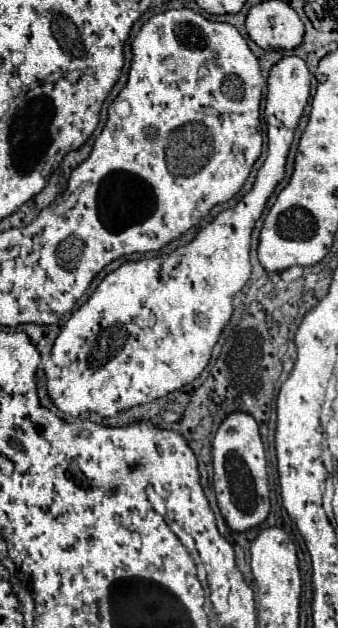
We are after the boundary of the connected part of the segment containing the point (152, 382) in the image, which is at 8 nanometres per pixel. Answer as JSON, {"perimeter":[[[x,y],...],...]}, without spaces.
{"perimeter":[[[287,55],[277,65],[273,65],[269,73],[265,105],[269,155],[257,173],[253,189],[235,207],[221,211],[207,227],[197,233],[197,237],[189,245],[179,247],[175,253],[123,263],[119,269],[109,273],[99,283],[95,293],[87,299],[87,303],[69,317],[53,343],[51,359],[45,367],[49,399],[62,413],[60,417],[64,421],[89,419],[103,424],[103,420],[110,419],[125,409],[151,403],[175,389],[181,389],[187,383],[193,383],[207,367],[211,351],[233,315],[233,297],[249,281],[251,231],[255,227],[255,221],[261,217],[267,199],[285,177],[287,153],[295,135],[293,131],[297,129],[297,123],[311,95],[309,79],[311,73],[305,61],[297,55]]]}

